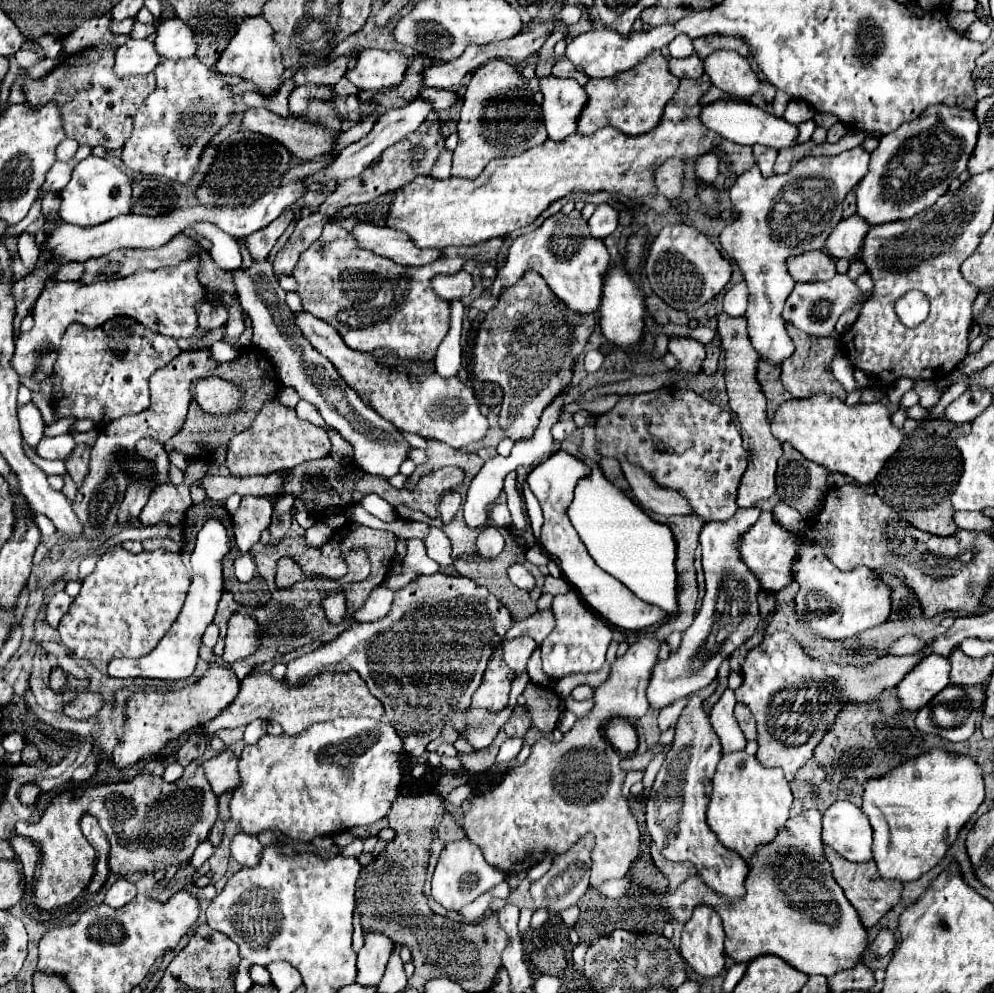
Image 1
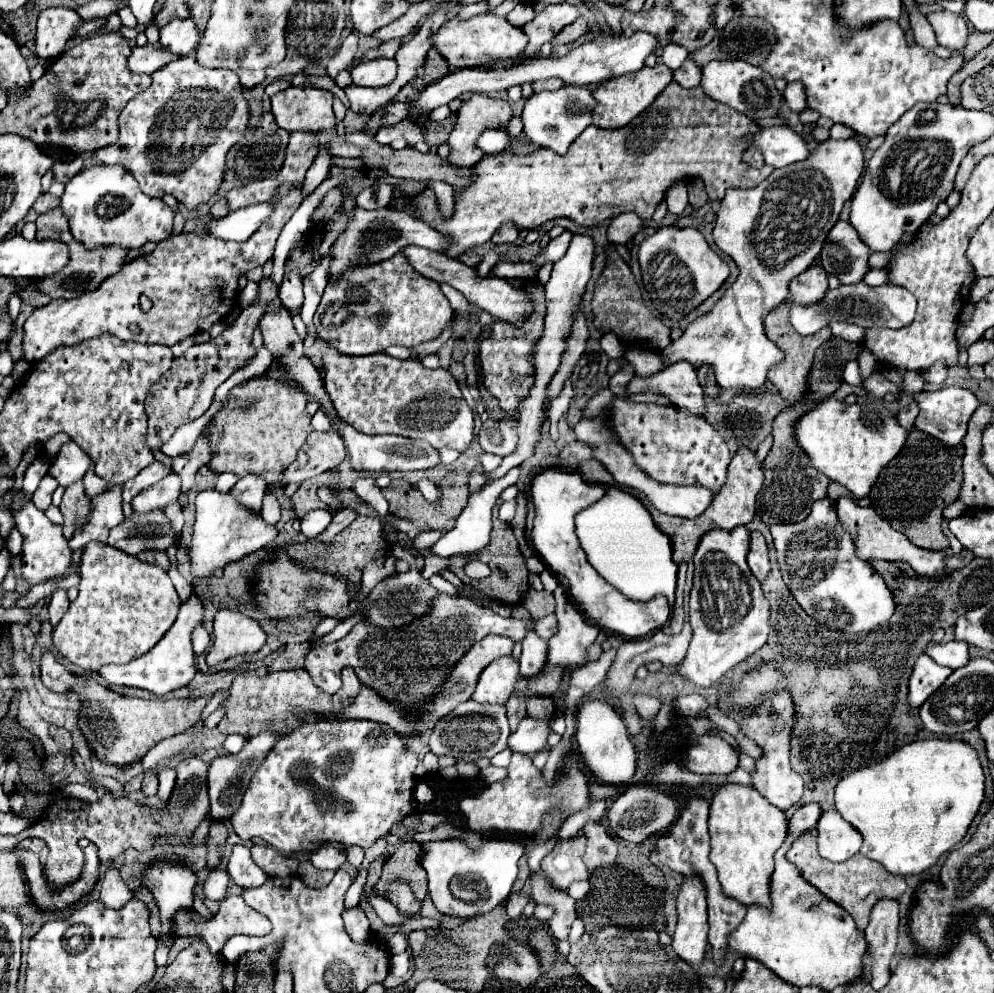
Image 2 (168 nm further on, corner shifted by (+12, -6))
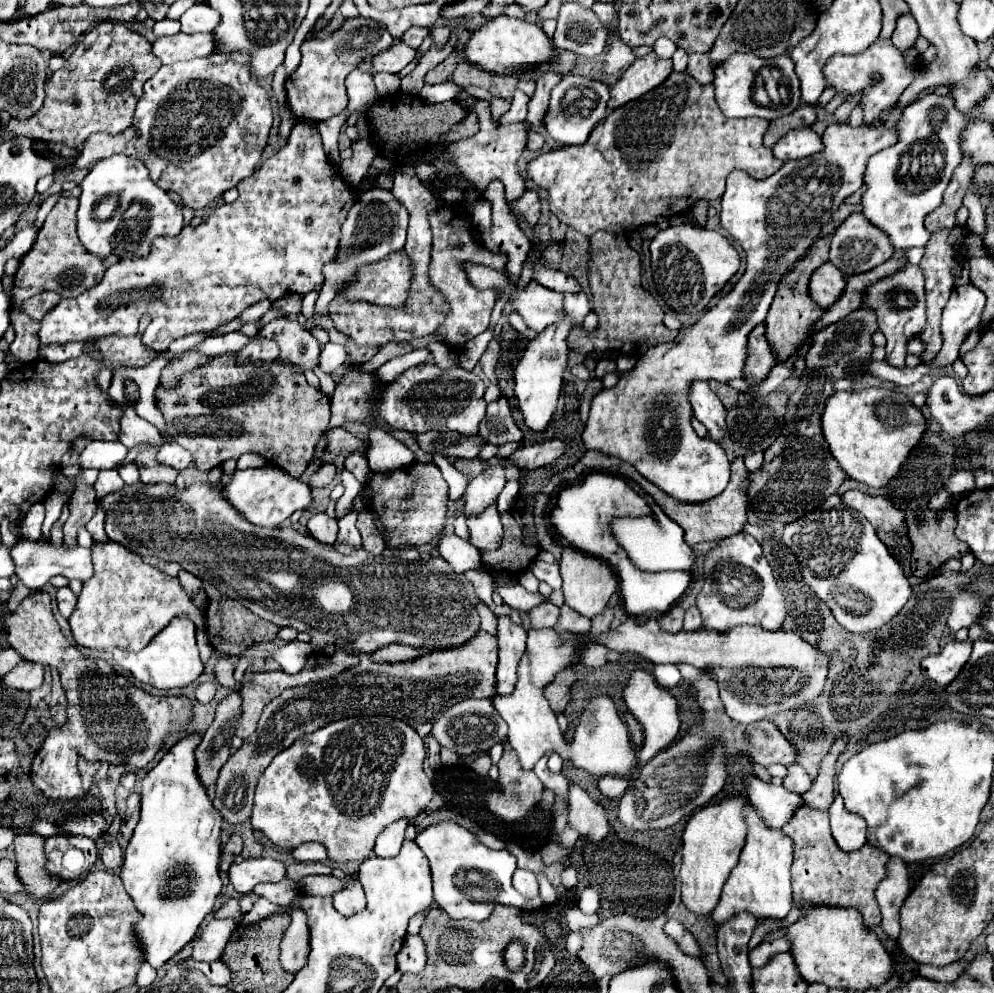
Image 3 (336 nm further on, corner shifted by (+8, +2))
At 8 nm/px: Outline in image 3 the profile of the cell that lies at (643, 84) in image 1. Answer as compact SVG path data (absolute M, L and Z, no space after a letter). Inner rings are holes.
M655 52L635 58L635 62L623 72L619 82L611 88L611 98L609 98L609 108L615 110L645 92L657 88L671 72L671 60L659 58Z

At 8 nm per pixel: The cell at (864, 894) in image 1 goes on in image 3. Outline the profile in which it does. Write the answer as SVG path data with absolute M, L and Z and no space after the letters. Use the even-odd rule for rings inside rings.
M805 804L793 814L793 818L781 828L785 836L795 842L795 860L791 866L793 874L793 900L795 906L829 906L829 908L855 908L861 912L865 926L877 926L881 922L881 914L875 900L875 888L885 876L885 864L889 860L887 852L879 852L879 848L865 844L857 852L841 852L835 844L829 830L829 812L813 810Z

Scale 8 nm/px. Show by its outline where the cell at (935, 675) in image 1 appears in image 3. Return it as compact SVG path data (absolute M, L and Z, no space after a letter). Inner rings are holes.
M951 640L943 648L941 654L927 656L923 660L923 664L921 664L923 666L923 676L941 684L941 686L951 684L951 680L955 680L955 676L961 672L963 664L969 660L971 646L973 646L971 640L965 640L965 642Z

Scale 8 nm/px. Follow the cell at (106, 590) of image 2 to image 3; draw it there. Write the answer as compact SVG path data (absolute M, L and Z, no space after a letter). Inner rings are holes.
M111 540L93 544L91 552L95 574L83 584L77 608L69 616L77 644L101 652L113 652L117 648L139 652L179 614L189 616L199 630L205 630L205 614L191 602L177 578L141 562L139 554L133 554Z

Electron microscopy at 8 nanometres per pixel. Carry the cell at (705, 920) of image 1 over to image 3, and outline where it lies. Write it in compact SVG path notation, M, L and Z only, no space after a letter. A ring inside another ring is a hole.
M731 794L717 804L709 804L697 810L683 834L683 904L693 914L709 914L719 902L721 888L729 878L729 872L739 860L739 852L747 840L747 824L743 820L743 808L749 798L741 794Z

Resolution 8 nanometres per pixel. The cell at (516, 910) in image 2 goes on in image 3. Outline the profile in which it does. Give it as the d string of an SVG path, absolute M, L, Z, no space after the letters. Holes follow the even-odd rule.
M517 868L515 874L513 874L513 886L517 892L521 892L523 896L527 898L533 898L539 894L539 884L537 884L537 878L533 872L529 870L521 870Z

